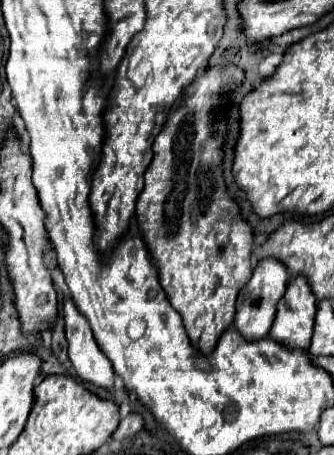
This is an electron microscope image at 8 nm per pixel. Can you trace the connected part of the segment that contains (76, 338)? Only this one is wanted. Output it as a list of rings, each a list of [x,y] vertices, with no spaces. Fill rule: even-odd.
[[[64,297],[62,311],[64,311],[64,333],[68,339],[68,357],[76,373],[80,375],[82,381],[112,389],[114,385],[112,363],[94,341],[88,319],[76,309],[70,297]]]

